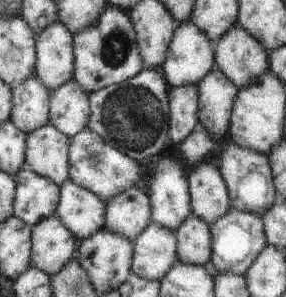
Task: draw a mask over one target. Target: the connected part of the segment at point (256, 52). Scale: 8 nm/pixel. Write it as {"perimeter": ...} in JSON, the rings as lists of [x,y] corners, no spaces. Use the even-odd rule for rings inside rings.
{"perimeter":[[[238,23],[213,44],[213,51],[217,69],[239,90],[257,83],[270,69],[266,49]]]}

